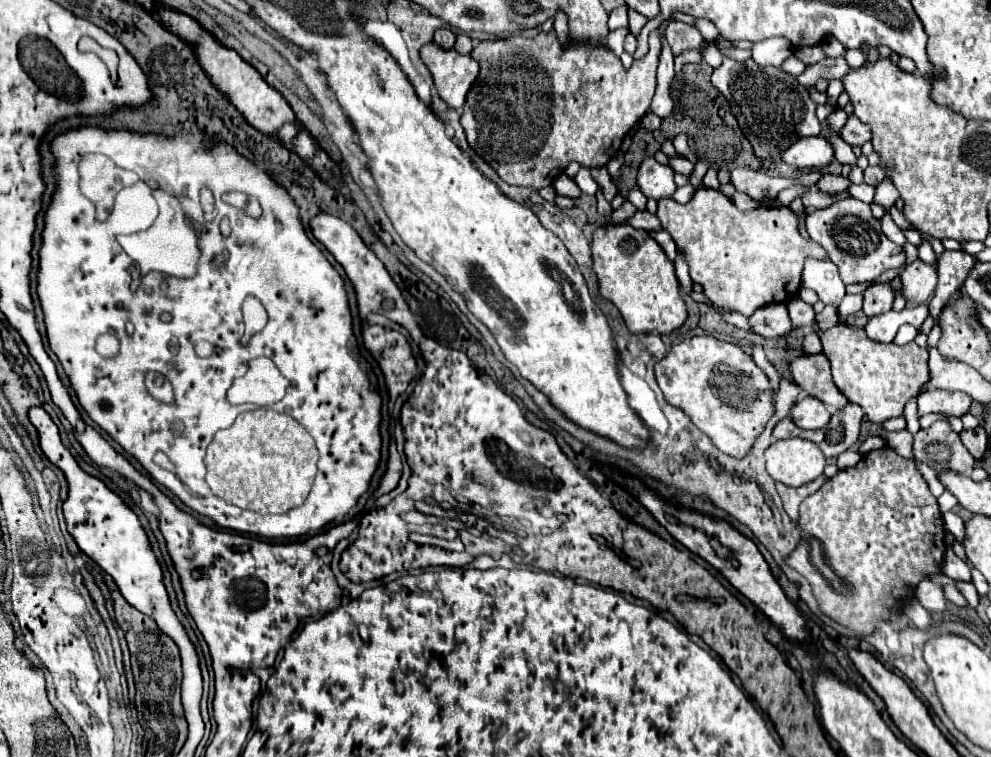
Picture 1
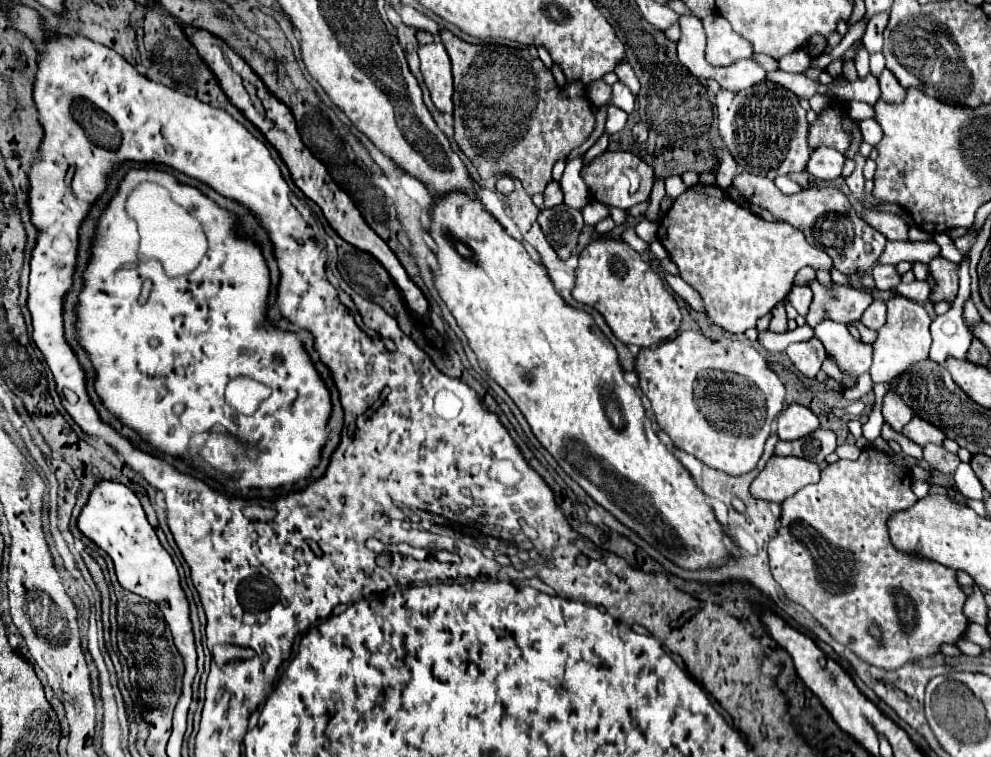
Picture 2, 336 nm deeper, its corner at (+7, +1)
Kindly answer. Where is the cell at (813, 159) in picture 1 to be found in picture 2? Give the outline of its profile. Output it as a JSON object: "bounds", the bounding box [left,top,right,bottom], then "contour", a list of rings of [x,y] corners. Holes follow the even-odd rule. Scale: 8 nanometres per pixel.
{"bounds":[807,146,845,180],"contour":[[[819,146],[811,152],[811,158],[807,162],[807,172],[821,180],[835,180],[837,176],[841,176],[843,162],[845,162],[845,156],[841,152]]]}

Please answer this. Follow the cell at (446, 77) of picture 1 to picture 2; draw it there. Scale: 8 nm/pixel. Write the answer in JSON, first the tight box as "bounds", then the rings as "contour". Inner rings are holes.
{"bounds":[419,40,453,114],"contour":[[[435,40],[433,44],[419,48],[421,74],[431,92],[431,100],[443,114],[453,114],[453,76],[451,76],[451,58],[445,46]]]}

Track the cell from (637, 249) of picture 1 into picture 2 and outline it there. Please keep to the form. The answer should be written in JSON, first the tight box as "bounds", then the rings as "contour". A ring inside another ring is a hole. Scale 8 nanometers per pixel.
{"bounds":[573,238,681,348],"contour":[[[599,238],[587,244],[579,254],[575,276],[573,298],[597,308],[623,344],[645,348],[671,338],[679,330],[681,310],[673,294],[665,288],[659,272],[655,272],[649,262],[643,262],[641,254],[631,250],[623,240]]]}

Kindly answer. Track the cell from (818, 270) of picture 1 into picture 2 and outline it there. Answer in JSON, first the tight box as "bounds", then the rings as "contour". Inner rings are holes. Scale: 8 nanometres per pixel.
{"bounds":[815,318,873,376],"contour":[[[823,318],[815,326],[815,336],[823,342],[827,354],[831,354],[837,360],[841,370],[853,372],[857,376],[869,370],[873,358],[873,350],[871,350],[873,346],[855,340],[849,334],[847,325],[833,322],[831,318]]]}

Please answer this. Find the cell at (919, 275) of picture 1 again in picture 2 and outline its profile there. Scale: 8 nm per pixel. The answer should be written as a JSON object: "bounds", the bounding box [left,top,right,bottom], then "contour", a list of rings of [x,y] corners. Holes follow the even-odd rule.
{"bounds":[861,300,887,330],"contour":[[[875,300],[861,316],[861,322],[871,330],[879,330],[885,324],[885,314],[887,314],[885,300]]]}

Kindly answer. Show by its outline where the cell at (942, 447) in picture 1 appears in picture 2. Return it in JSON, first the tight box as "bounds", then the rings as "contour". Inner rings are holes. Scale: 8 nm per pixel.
{"bounds":[923,444,961,474],"contour":[[[937,444],[923,446],[923,460],[925,460],[931,468],[935,468],[935,470],[939,470],[939,472],[943,472],[943,474],[953,474],[955,468],[957,468],[959,462],[961,462],[957,454],[951,454],[951,452],[947,452],[943,446],[937,446]]]}

